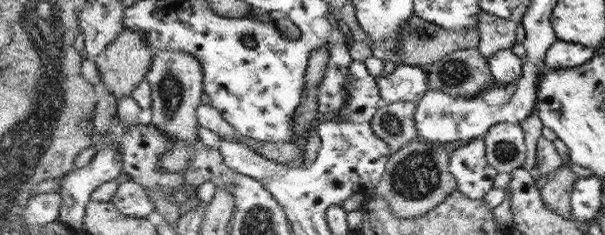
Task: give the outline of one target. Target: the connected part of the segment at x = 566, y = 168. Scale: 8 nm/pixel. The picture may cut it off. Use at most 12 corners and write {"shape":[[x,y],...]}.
{"shape":[[570,162],[548,177],[543,201],[571,219],[570,192],[577,180]]}

